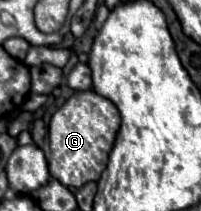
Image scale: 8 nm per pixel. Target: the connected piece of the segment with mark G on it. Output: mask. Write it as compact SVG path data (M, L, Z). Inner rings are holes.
M92 89L76 91L50 119L50 175L66 187L82 187L88 181L98 181L106 169L118 127L120 113L112 101Z

